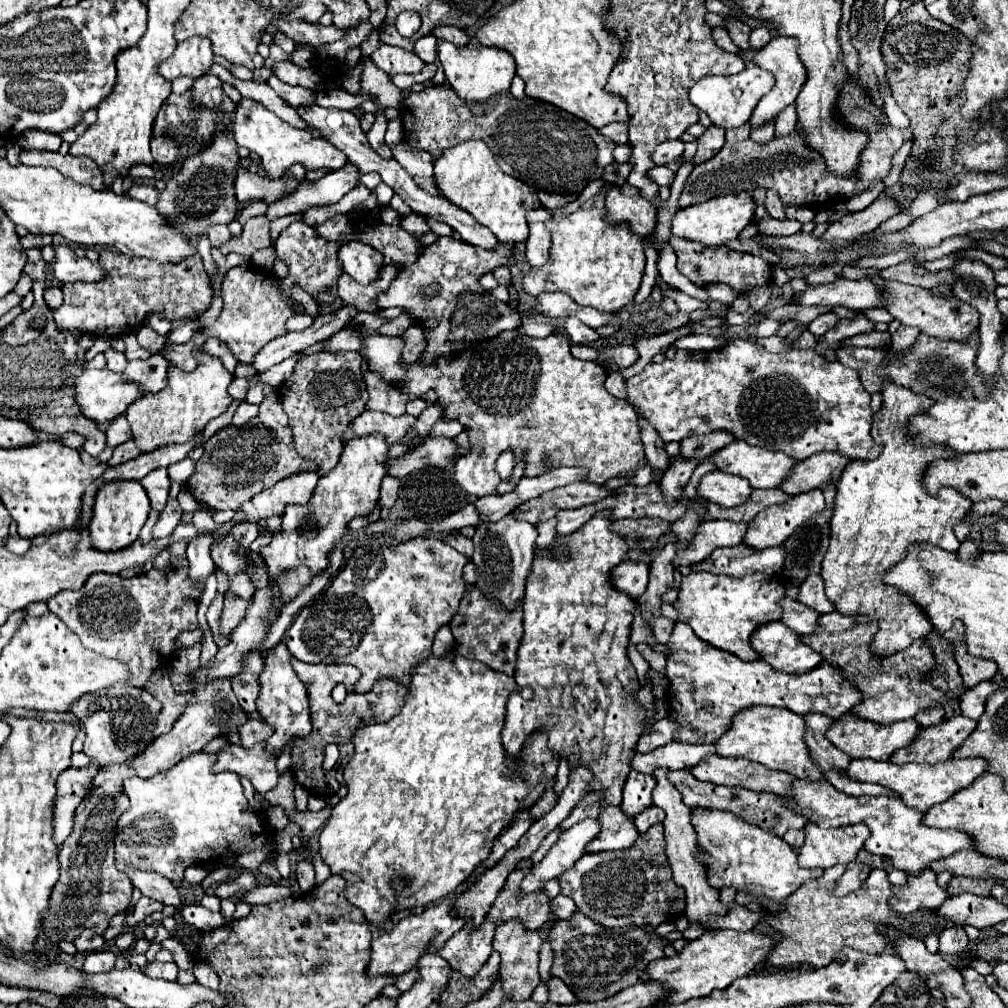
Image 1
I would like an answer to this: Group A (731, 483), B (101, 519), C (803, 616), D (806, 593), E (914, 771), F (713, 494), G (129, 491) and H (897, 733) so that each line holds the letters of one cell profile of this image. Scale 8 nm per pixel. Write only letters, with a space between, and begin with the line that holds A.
A F
B G
C
D
E
H

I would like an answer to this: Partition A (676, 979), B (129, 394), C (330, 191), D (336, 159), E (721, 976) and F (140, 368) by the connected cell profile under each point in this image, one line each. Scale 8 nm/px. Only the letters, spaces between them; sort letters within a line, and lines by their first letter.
A E
B
C
D
F

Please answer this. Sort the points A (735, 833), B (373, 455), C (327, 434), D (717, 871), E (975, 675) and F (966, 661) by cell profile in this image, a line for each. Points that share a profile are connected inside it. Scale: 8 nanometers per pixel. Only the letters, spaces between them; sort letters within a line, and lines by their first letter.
A D
B
C
E F

